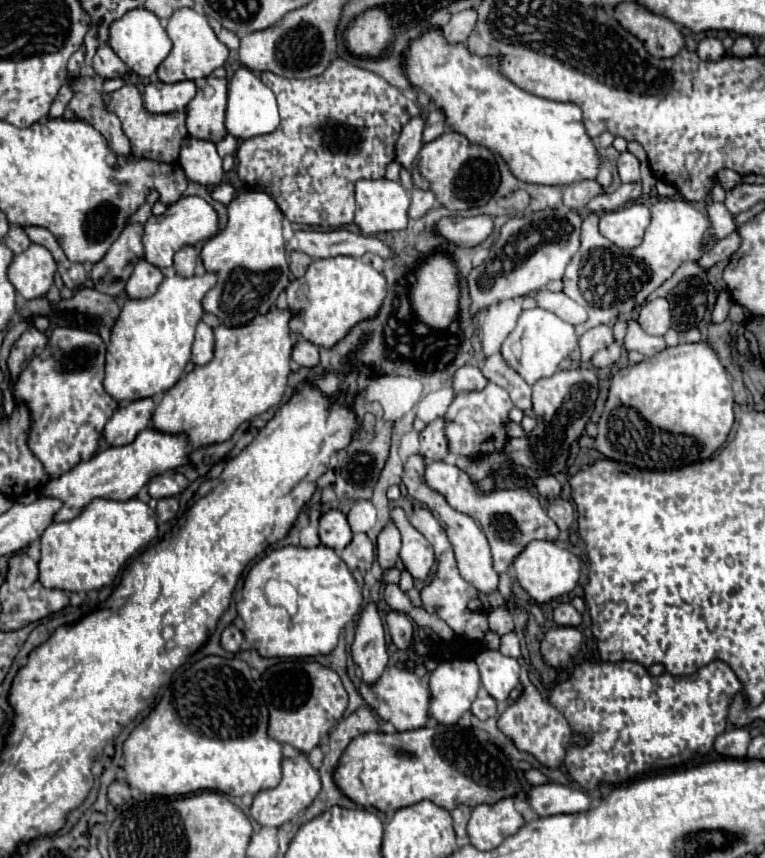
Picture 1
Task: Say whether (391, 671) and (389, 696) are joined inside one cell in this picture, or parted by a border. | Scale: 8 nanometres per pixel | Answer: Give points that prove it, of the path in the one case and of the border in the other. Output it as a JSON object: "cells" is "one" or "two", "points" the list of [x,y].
{"cells":"one","points":[[398,692]]}

